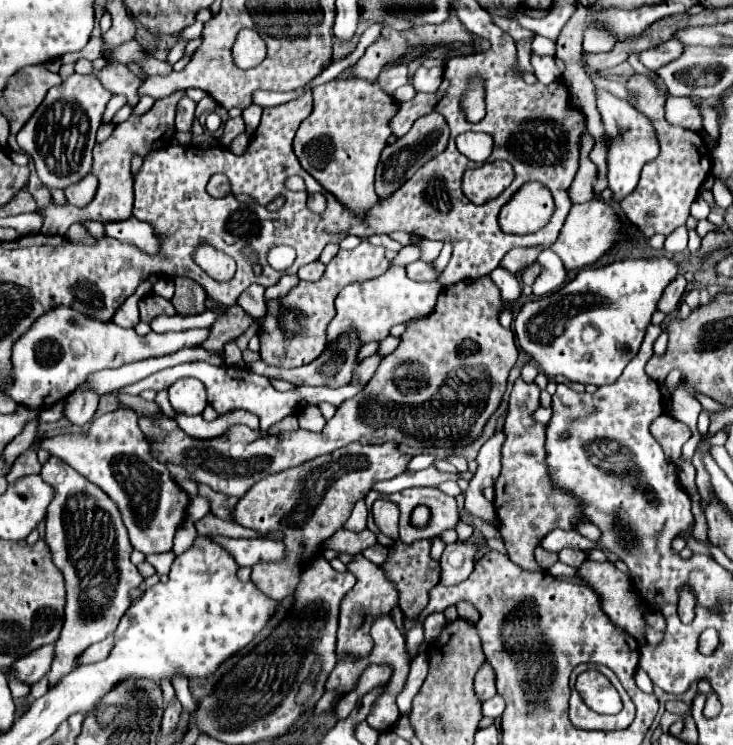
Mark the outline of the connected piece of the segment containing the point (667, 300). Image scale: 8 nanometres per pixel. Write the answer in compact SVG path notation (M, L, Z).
M677 275L677 279L673 281L673 285L669 285L659 301L659 311L663 311L665 315L671 315L677 311L679 303L683 301L683 293L685 293L685 287L687 287L687 281L683 275Z

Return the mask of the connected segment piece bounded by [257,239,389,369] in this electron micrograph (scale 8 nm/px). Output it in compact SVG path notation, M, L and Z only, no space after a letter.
M361 239L361 243L351 249L345 251L341 249L331 261L329 267L319 281L308 282L302 281L298 283L285 297L281 298L279 303L282 307L291 307L297 311L303 311L307 315L307 329L301 333L303 327L289 327L285 331L281 331L278 315L278 301L267 301L267 314L263 318L263 323L259 327L259 341L261 341L261 359L269 365L277 365L283 369L293 369L293 367L301 367L311 363L313 359L319 357L319 353L325 349L327 345L326 329L329 321L335 317L335 297L339 295L339 291L349 285L349 283L357 283L357 281L369 281L373 277L379 277L381 273L385 273L385 269L389 269L389 261L385 259L385 249L381 247L373 247L367 239Z

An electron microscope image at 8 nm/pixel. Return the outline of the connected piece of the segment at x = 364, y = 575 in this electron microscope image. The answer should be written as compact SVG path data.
M355 555L355 561L351 561L349 571L357 577L357 583L353 587L353 593L349 593L349 597L345 597L345 601L341 603L341 617L339 617L339 639L337 639L337 653L339 659L345 653L357 655L357 657L365 657L365 653L369 653L369 649L373 647L373 641L369 637L369 629L373 625L373 621L381 615L381 613L391 613L393 607L399 601L397 589L395 585L387 579L383 567L367 561L361 555Z

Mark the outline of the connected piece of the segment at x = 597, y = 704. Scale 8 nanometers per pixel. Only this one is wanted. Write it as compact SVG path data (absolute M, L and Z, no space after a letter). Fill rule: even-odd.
M585 671L577 677L577 691L583 701L597 713L613 715L621 711L621 697L611 681L599 671Z

